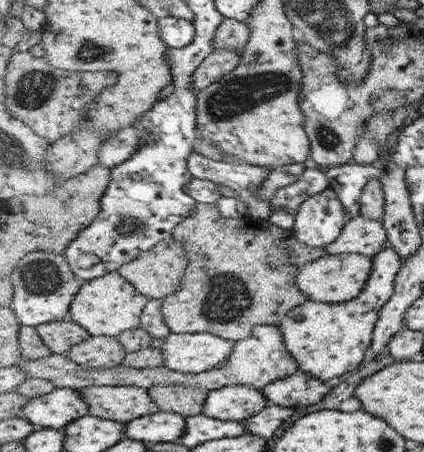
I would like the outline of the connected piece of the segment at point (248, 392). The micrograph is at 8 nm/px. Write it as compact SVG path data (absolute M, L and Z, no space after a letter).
M231 385L206 395L202 414L223 421L242 421L271 405L263 389Z

